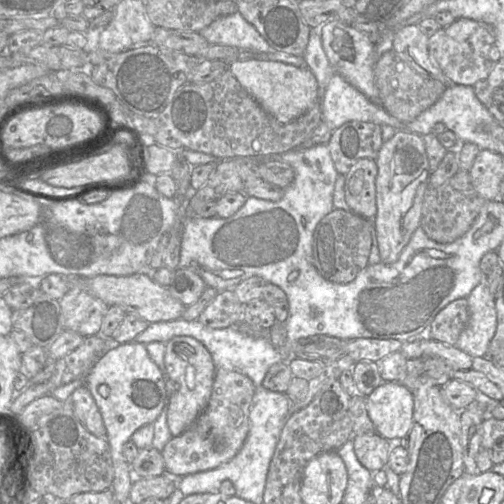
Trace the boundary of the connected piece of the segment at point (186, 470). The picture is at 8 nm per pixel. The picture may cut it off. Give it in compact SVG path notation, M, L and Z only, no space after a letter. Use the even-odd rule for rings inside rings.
M216 368L211 396L205 410L184 432L173 436L161 451L165 471L175 479L206 471L231 460L241 449L249 432L249 414L255 386L237 370Z

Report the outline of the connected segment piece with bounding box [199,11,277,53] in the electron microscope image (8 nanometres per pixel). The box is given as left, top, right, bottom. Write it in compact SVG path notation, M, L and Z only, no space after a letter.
M239 11L216 19L199 33L211 45L234 46L240 51L277 52Z

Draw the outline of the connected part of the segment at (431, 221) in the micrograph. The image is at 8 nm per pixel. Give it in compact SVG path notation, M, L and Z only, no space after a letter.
M458 170L442 185L435 188L428 186L426 189L421 209L420 228L429 239L437 243L452 243L471 228L485 202L472 186L469 172Z

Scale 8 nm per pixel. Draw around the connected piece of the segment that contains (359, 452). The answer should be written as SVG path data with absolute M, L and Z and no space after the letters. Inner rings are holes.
M377 433L354 435L354 452L359 462L371 473L387 467L390 445Z

